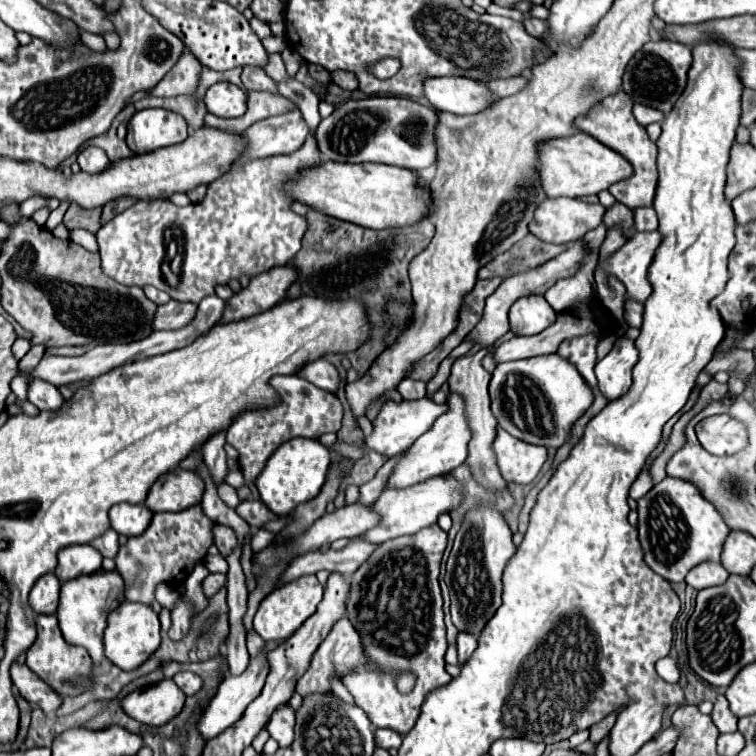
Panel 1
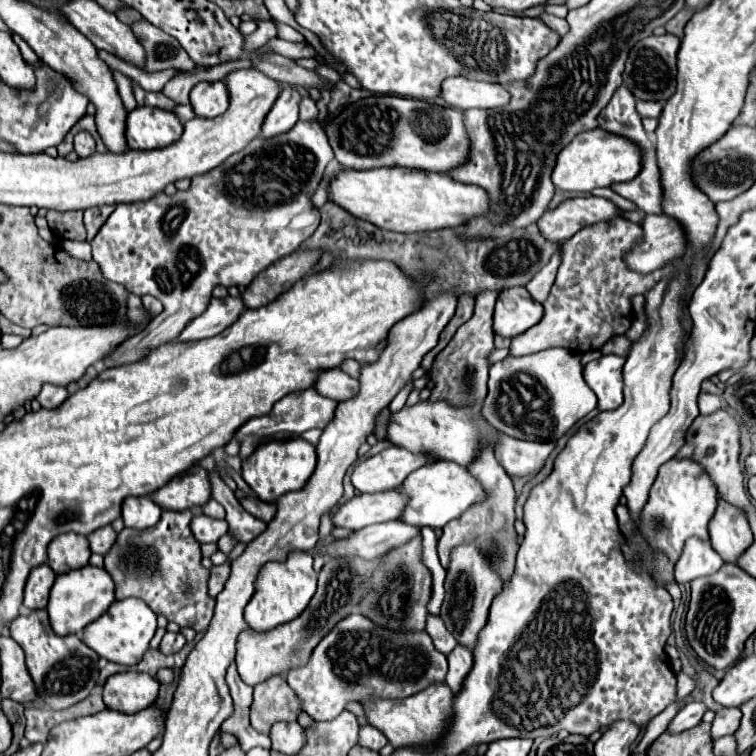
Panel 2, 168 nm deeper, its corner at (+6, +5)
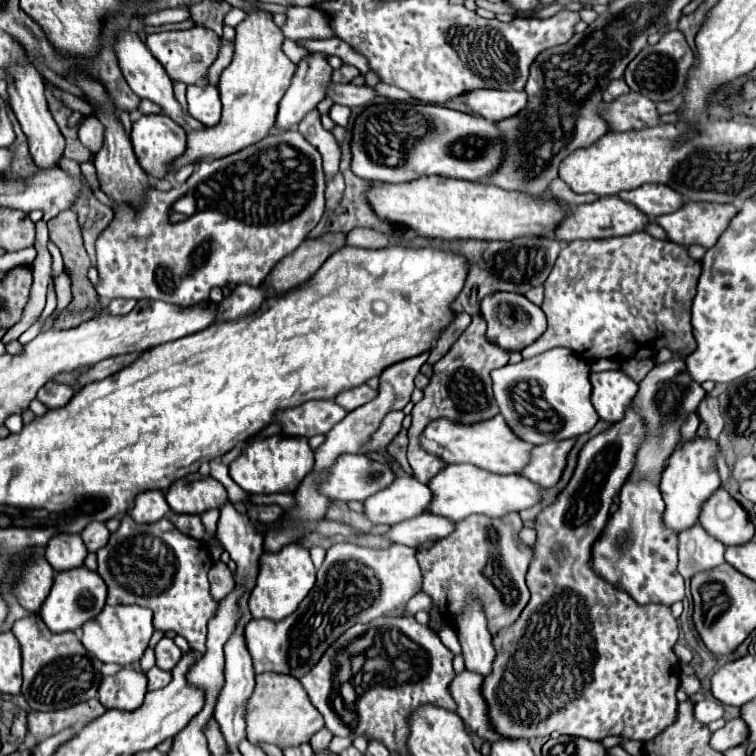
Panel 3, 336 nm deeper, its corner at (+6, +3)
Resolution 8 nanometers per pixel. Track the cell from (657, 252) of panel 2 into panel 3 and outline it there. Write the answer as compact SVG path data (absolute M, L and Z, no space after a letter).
M686 202L680 210L672 212L672 214L664 214L656 218L656 224L660 224L666 234L668 240L682 244L682 246L690 246L690 244L700 244L704 248L712 248L716 244L716 240L720 238L720 234L724 232L724 228L728 226L728 222L734 218L734 214L738 212L738 208L734 204L712 204L712 202Z

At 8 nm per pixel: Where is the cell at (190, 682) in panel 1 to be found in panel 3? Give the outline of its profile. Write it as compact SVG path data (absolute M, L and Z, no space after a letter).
M154 666L146 672L146 678L148 678L148 690L160 690L170 682L170 672L164 672L158 666Z

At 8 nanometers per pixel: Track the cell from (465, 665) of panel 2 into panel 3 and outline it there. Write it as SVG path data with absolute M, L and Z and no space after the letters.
M464 670L452 680L450 692L458 704L458 716L480 738L488 742L504 740L504 736L496 734L496 730L492 730L492 724L488 722L488 704L484 702L484 696L480 694L482 682L484 678L480 674L474 674L468 670Z

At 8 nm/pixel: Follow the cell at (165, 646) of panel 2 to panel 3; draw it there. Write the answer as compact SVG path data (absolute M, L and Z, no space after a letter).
M162 638L162 640L156 644L154 652L156 652L156 666L158 666L160 670L168 670L168 672L170 672L170 670L178 664L178 660L182 658L180 648L178 648L170 638Z

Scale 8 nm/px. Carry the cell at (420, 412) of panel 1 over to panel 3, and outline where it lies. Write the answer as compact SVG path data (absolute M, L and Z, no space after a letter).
M496 416L492 420L472 424L472 426L454 424L446 418L440 418L426 426L420 442L430 454L436 454L438 458L442 458L448 464L466 462L466 464L474 464L474 466L486 468L496 474L520 474L522 468L530 462L530 452L534 448L534 444L516 438L516 434L512 434L512 430L508 430L504 416Z

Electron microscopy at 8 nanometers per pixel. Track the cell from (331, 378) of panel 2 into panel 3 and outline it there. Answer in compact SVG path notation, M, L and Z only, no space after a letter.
M362 384L362 386L358 386L358 388L340 392L334 400L340 402L340 406L350 412L350 410L354 410L354 408L358 408L358 406L362 406L362 404L374 400L376 394L378 394L378 390L372 390L368 384Z

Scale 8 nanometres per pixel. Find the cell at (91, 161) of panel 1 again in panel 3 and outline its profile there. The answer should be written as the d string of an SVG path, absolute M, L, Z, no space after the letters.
M88 116L88 118L82 122L78 136L80 136L80 142L82 142L92 154L96 154L96 152L102 148L102 144L104 144L104 124L102 124L96 116Z

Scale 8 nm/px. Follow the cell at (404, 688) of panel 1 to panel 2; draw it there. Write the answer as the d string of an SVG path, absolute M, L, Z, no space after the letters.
M350 614L344 620L340 620L340 624L336 624L336 628L332 628L332 632L328 632L318 642L310 660L304 666L294 668L286 674L286 682L292 686L292 690L300 698L304 712L308 712L314 720L332 720L344 710L346 702L360 702L362 698L370 694L386 696L386 698L404 698L404 696L420 692L432 682L444 680L446 672L448 672L446 656L434 648L426 632L396 634L396 632L374 626L368 618L360 614Z

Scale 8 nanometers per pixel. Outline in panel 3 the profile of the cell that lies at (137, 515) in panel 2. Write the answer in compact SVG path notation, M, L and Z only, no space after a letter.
M148 490L136 496L134 508L128 512L136 522L140 524L150 524L158 522L166 514L170 514L168 502L164 502L164 492L162 490Z

